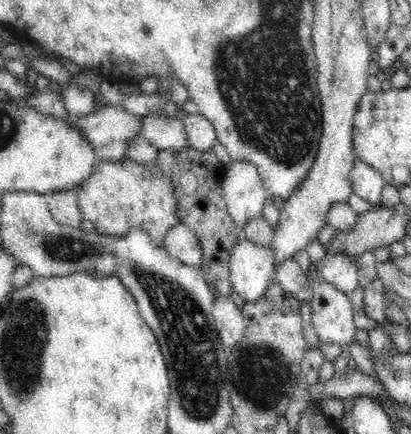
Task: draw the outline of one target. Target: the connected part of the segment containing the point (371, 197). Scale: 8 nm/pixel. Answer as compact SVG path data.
M356 159L351 180L353 192L371 204L372 207L378 207L382 189L387 184L381 174L364 161Z

